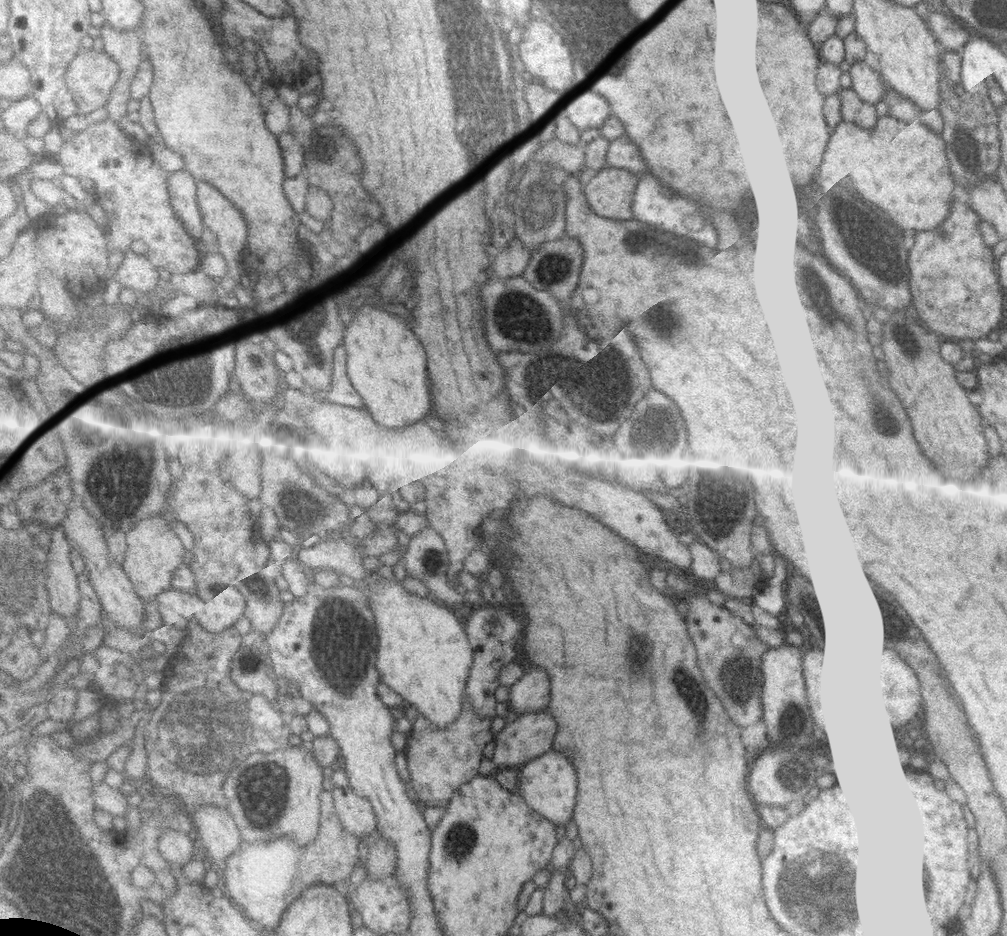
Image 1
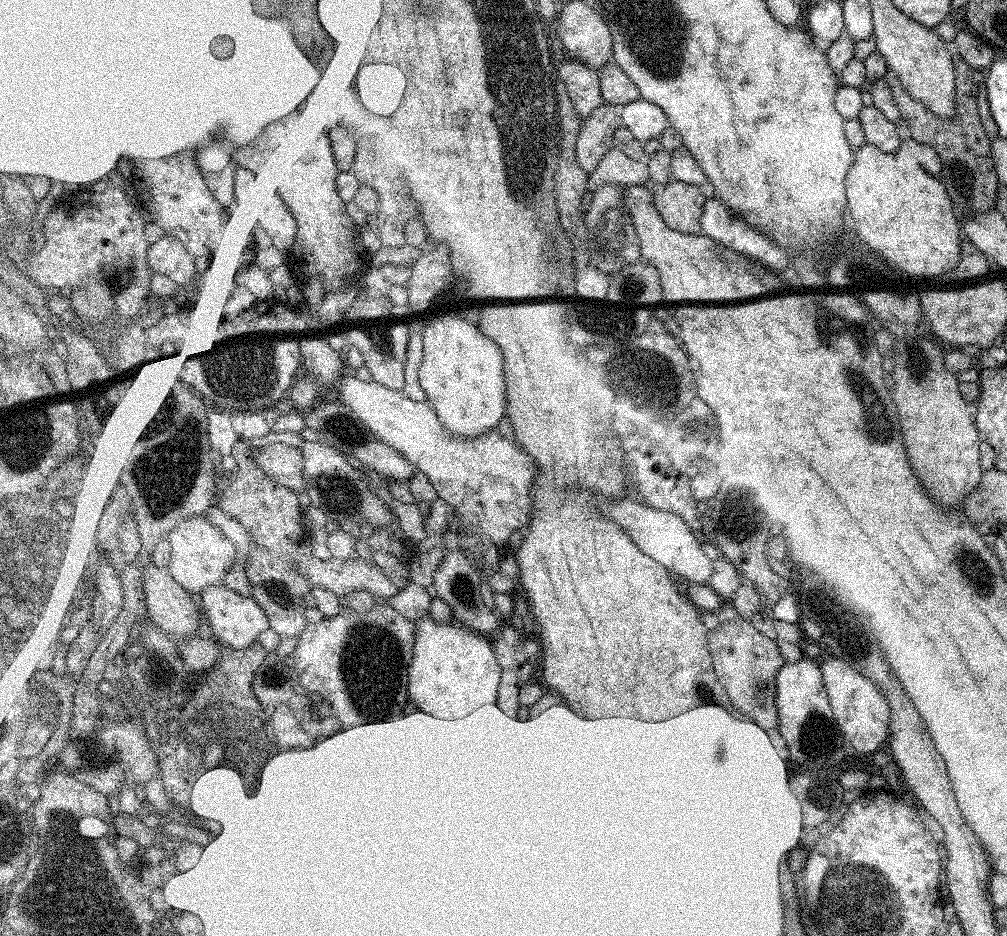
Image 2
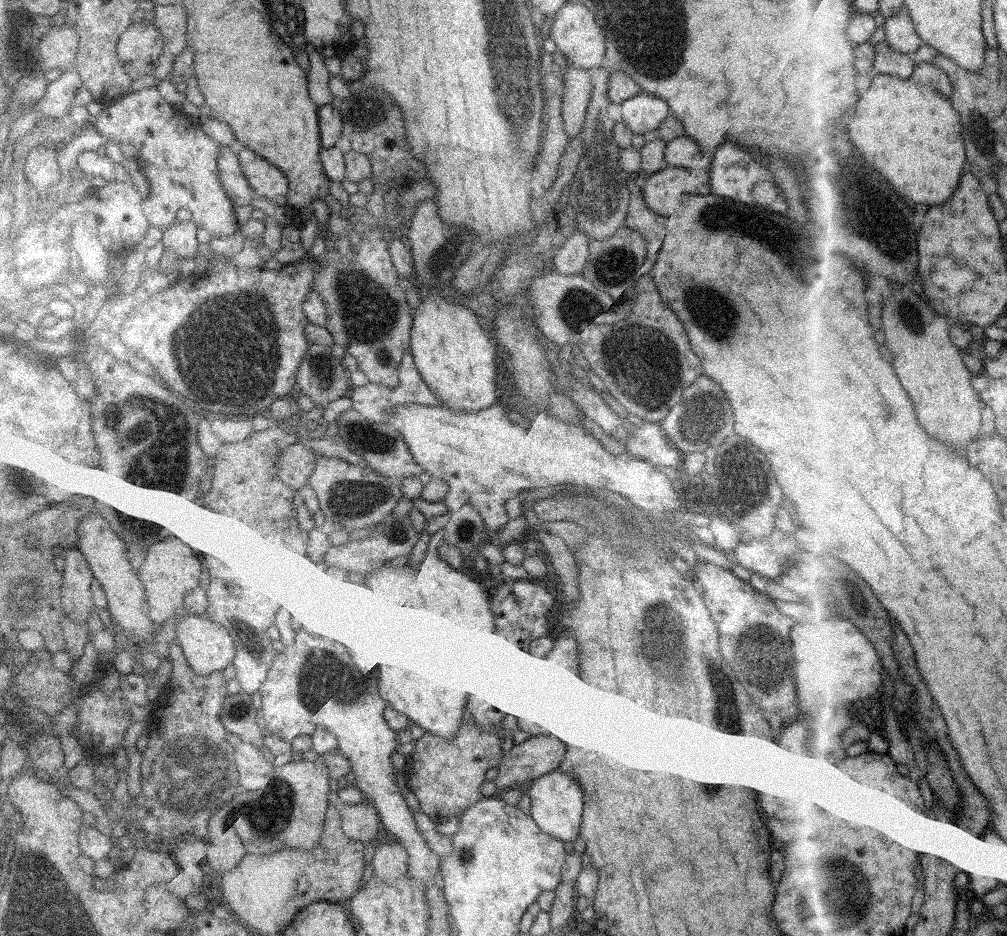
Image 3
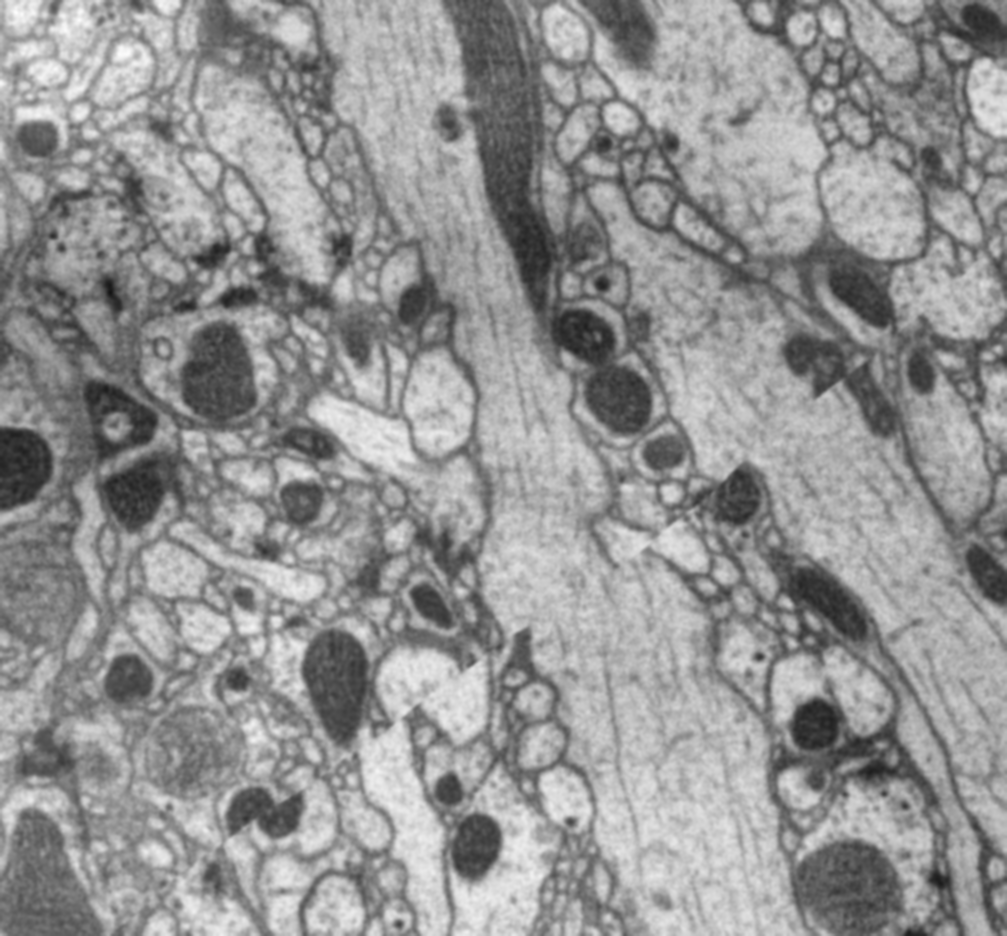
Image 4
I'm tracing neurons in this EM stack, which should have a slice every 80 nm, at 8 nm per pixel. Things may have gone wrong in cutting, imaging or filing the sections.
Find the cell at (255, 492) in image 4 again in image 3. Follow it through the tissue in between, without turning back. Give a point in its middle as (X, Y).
(297, 464)

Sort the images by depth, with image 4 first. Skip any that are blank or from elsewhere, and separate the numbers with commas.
4, 2, 1, 3

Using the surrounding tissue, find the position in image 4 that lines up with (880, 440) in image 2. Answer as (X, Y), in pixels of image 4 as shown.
(884, 438)

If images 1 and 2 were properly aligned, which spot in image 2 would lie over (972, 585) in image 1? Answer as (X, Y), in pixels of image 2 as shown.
(923, 590)

